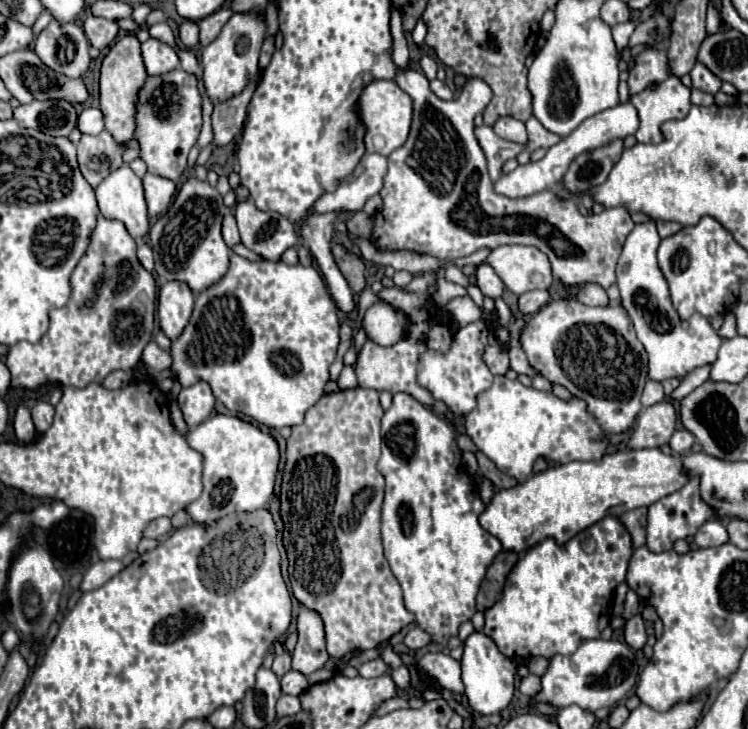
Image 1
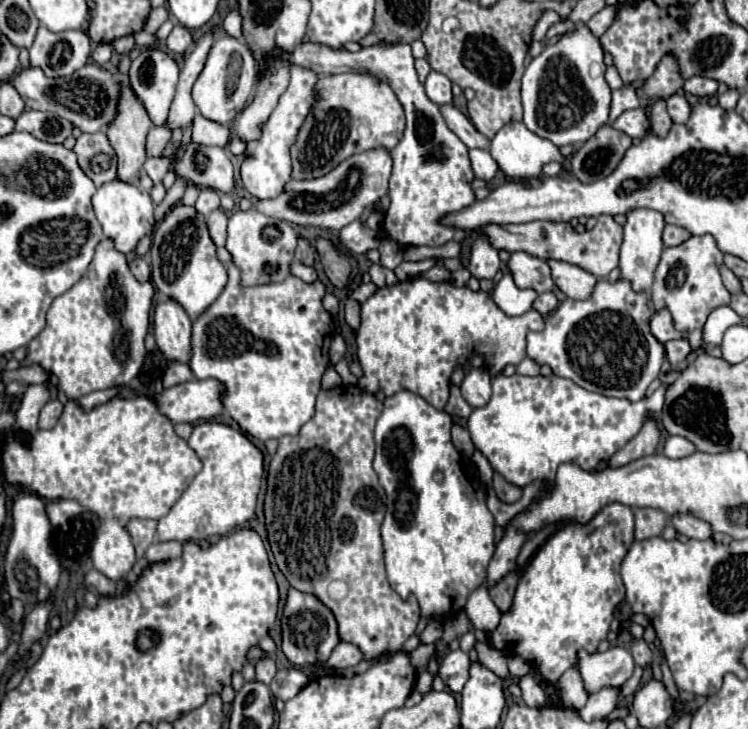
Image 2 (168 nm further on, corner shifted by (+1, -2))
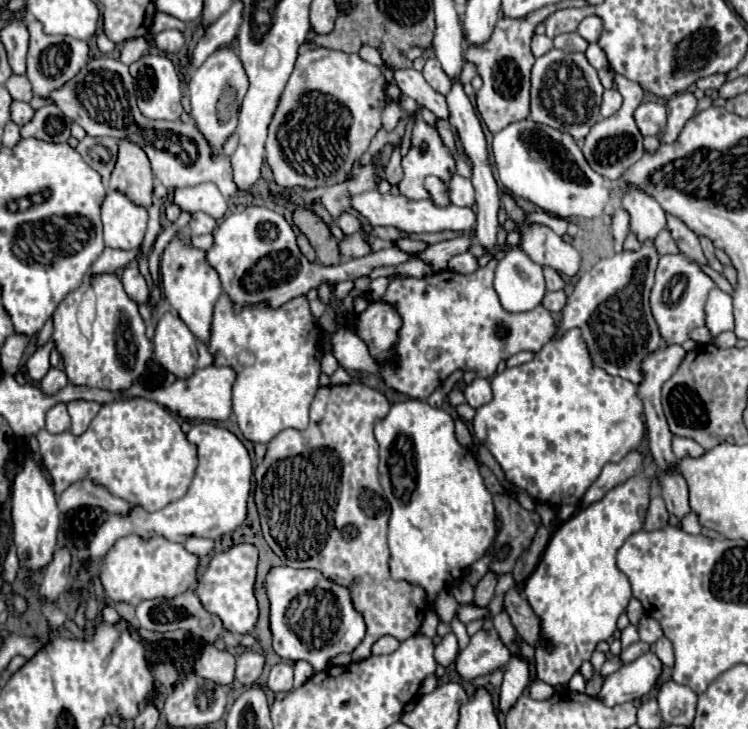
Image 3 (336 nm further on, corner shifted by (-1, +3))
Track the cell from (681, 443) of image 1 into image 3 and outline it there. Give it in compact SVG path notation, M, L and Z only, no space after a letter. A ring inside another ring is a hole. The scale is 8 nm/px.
M674 437L672 449L674 449L678 459L684 459L684 457L702 457L706 453L706 449L702 445L698 445L694 439L688 439L688 437Z

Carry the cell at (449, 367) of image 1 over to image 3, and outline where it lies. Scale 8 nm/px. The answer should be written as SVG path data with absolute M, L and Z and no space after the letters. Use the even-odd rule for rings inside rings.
M474 379L470 385L464 387L464 397L466 397L466 403L474 409L490 403L492 401L490 383L486 379Z

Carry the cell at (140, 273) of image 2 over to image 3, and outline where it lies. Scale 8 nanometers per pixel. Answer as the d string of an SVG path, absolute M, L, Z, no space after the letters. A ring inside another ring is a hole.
M130 263L130 265L124 269L124 273L122 273L122 285L124 285L124 291L128 293L128 297L130 297L134 303L138 303L138 305L146 303L146 299L148 299L148 295L150 295L150 287L148 287L146 279L140 275L136 263Z

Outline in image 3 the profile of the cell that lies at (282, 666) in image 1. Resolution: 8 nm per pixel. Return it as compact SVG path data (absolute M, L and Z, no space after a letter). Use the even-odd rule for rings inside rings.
M244 651L236 657L234 679L240 681L242 685L250 687L260 677L262 667L264 667L264 655L254 653L254 651Z

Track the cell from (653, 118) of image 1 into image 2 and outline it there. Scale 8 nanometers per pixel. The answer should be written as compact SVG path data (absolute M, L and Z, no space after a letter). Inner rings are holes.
M672 94L672 96L666 100L666 104L668 104L668 114L670 114L672 122L682 124L682 122L688 120L692 108L690 108L690 104L686 102L684 96L680 96L680 94Z

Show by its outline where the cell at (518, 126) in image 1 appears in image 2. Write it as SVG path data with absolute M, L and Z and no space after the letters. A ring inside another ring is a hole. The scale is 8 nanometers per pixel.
M508 122L498 130L498 134L492 138L490 154L498 162L498 166L510 176L510 178L538 178L542 180L542 166L548 162L562 162L562 154L558 148L546 140L530 132L522 122Z

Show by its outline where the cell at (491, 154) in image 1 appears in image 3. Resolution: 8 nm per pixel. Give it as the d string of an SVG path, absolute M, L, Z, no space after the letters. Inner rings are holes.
M386 65L386 69L392 71L394 81L402 89L402 93L412 97L422 107L430 109L436 117L448 119L448 105L444 103L444 95L432 91L432 87L428 87L428 83L420 71L416 71L416 69L394 69L390 65Z

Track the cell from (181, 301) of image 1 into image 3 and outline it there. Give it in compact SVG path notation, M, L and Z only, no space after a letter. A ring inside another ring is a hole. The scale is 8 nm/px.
M164 313L156 325L152 345L154 357L168 373L176 375L178 379L186 379L194 373L198 361L196 339L180 317Z

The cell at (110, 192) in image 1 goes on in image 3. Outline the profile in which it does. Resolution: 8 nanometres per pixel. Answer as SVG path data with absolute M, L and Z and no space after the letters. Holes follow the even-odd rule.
M108 191L102 203L104 243L112 249L138 249L142 245L148 223L148 211L134 205L126 195Z

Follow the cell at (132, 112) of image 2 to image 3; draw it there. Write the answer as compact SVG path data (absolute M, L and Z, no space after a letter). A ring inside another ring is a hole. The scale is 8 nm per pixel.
M128 139L120 141L118 161L108 187L124 193L132 203L148 209L152 205L152 183L152 169L148 167L148 157L144 151L140 151L134 143L128 143Z

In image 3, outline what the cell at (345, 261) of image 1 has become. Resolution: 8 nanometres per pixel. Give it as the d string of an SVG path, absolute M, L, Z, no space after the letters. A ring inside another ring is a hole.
M296 209L292 213L292 221L308 237L308 241L314 247L316 257L318 257L318 261L322 265L336 265L336 263L340 263L338 243L332 237L332 233L326 227L326 223L316 213L312 213L310 209Z

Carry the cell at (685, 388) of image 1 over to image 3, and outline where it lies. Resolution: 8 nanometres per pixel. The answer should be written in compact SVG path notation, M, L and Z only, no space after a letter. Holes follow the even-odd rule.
M574 327L574 329L568 329L562 337L550 339L550 341L534 355L532 361L522 363L522 365L512 367L512 369L504 369L502 373L498 373L498 375L492 379L492 391L494 391L494 399L492 399L488 405L484 405L484 407L480 407L480 409L476 411L476 417L474 417L474 421L472 421L474 435L476 435L476 439L478 439L480 443L484 443L484 445L490 449L490 453L494 455L494 459L500 463L500 467L502 467L502 471L504 471L504 477L506 477L512 485L516 485L518 489L526 491L526 493L528 493L534 501L538 501L538 503L548 503L548 505L554 505L554 507L560 507L560 505L576 505L576 503L582 499L582 495L586 493L586 489L596 481L596 477L600 475L602 467L604 467L606 463L618 463L620 459L624 459L630 451L634 451L634 449L640 445L640 441L642 441L642 437L644 437L642 403L640 403L640 399L638 399L638 395L636 395L636 385L630 383L630 381L626 381L626 379L622 381L620 377L612 377L612 375L608 375L602 367L596 367L596 365L592 363L592 357L590 357L590 351L588 351L586 341L584 341L584 337L582 337L582 331L576 329L576 327Z

